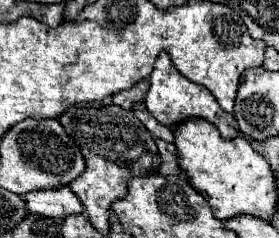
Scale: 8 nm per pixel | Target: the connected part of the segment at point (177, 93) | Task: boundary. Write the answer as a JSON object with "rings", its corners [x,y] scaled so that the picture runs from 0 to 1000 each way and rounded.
{"rings":[[[581,218],[581,227],[559,244],[552,294],[545,294],[545,311],[538,311],[530,336],[538,336],[538,378],[530,378],[530,395],[523,395],[516,437],[523,437],[530,471],[538,471],[573,521],[602,529],[602,521],[631,521],[631,513],[652,513],[652,504],[667,504],[667,496],[703,496],[703,487],[710,487],[710,496],[731,496],[731,504],[760,513],[760,521],[789,546],[789,563],[796,563],[803,580],[839,580],[839,571],[853,563],[853,521],[846,521],[839,487],[817,479],[817,471],[803,471],[803,462],[789,454],[789,437],[774,429],[774,412],[767,412],[731,361],[710,361],[710,353],[681,345],[674,328],[659,328],[659,319],[631,294],[631,277],[616,269],[616,252],[609,252],[609,235],[602,235],[595,218]]]}

